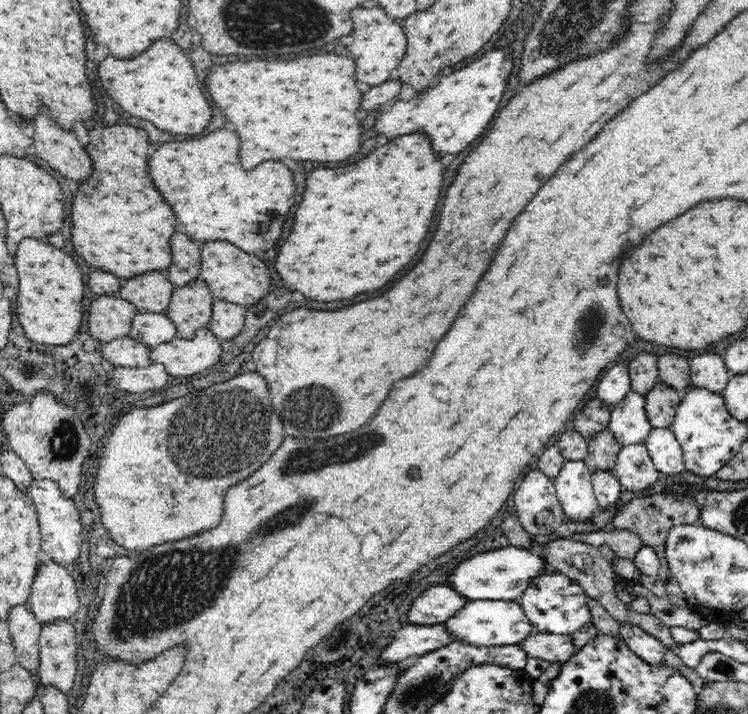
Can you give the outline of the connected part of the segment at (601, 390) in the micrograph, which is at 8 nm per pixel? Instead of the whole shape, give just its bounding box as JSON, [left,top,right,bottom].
[596,362,631,411]

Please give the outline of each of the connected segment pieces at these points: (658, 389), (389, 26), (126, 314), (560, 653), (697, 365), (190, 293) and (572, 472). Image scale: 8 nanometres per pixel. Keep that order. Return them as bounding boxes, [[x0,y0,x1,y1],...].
[[644,381,680,429],[346,8,407,86],[88,296,138,343],[520,632,578,662],[690,352,731,394],[164,279,213,340],[553,460,599,522]]

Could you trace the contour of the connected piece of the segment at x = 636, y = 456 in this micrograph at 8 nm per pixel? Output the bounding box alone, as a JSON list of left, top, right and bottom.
[612,443,658,492]

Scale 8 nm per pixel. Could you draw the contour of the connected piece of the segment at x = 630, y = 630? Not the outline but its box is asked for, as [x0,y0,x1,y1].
[619,624,667,664]

